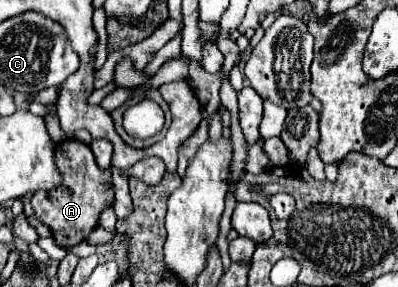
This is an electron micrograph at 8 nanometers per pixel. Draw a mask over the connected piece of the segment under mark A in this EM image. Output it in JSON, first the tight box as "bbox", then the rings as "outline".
{"bbox":[30,140,114,248],"outline":[[[66,140],[62,142],[62,146],[56,146],[56,166],[60,174],[64,174],[64,182],[56,190],[34,192],[30,204],[34,206],[36,218],[40,218],[54,232],[52,236],[56,244],[68,248],[90,236],[90,232],[98,224],[100,212],[112,206],[114,192],[112,188],[104,188],[104,182],[110,182],[110,170],[100,170],[94,162],[90,146],[78,140]]]}

